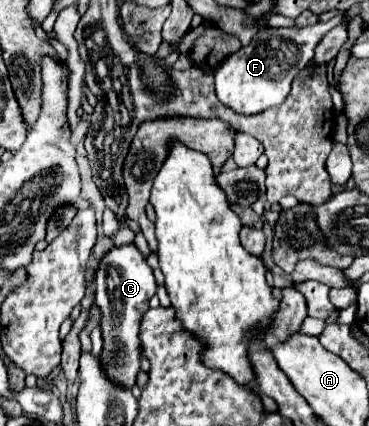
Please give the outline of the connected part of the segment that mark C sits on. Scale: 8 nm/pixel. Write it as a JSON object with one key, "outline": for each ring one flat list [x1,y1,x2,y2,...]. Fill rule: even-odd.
{"outline":[[127,244,121,248,113,248,101,260,95,286,95,306,101,310,103,332,103,352,99,356,101,366,113,384,131,390,137,382,137,374,141,372,143,346,139,340,139,322,143,314,149,310,149,300,157,290,153,270,145,262,145,258,139,256,139,250,133,244]]}

